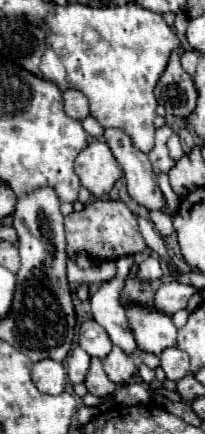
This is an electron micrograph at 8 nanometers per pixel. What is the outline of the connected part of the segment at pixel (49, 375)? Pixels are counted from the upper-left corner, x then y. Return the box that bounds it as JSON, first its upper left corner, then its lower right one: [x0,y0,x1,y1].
[32,359,66,395]

